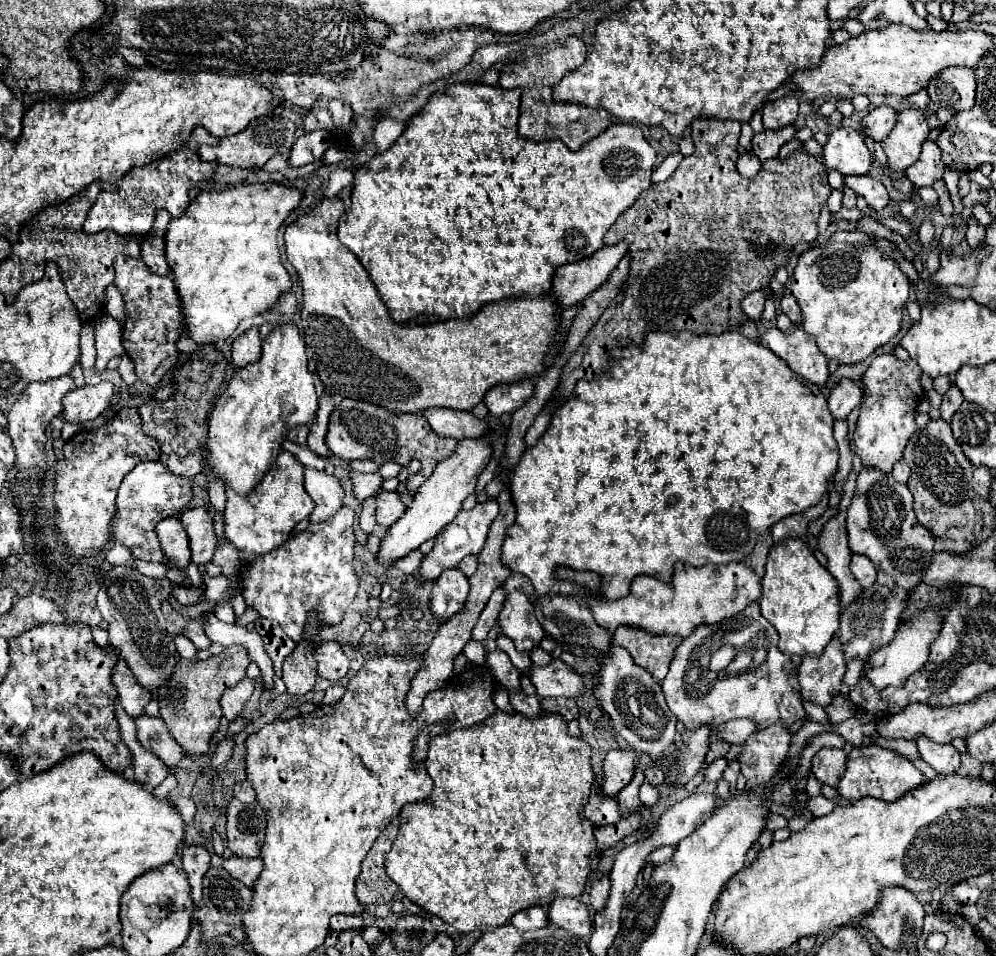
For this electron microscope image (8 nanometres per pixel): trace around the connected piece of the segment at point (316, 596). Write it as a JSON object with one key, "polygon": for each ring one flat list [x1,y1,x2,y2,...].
{"polygon":[[342,507,328,521,308,525,276,551,258,557,248,571,240,571,238,587,244,593,246,605,256,607,260,617,280,623,284,633,294,641,302,639,306,613,312,609,318,611,318,619,324,625,340,623,342,613,358,591,358,579,352,567,354,517,356,513,350,507]]}

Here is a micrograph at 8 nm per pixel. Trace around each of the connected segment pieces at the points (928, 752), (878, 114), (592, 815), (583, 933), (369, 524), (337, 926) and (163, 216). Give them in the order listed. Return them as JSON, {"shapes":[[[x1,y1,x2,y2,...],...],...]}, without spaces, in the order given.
{"shapes":[[[916,739,920,757,934,767,940,775,950,775,960,767,960,753,950,745,942,743,932,743,932,739]],[[882,105,882,107,874,107,874,111,866,113,862,121,864,121,868,133,872,135,872,139,882,141,886,137,886,133,892,131,892,127,896,123,896,115,898,115,896,109]],[[592,791,590,801,584,807,584,817,590,819,594,825,610,825,620,819,620,809,616,799]],[[556,897,548,909,548,917,554,925,572,931,580,937,590,937,592,921,590,921,590,907,578,899]],[[374,495,368,497,368,501,362,503,362,513,360,513,358,517,360,517,360,519,358,519,360,529,362,529,366,535,370,535,372,529,374,529,374,525,376,525,376,499,374,499]],[[332,915,330,919,330,929,334,931,344,931,344,929,358,929,362,927,362,919,360,917,354,917,354,915]],[[164,209,156,211,156,221,154,221,152,231,148,235,144,235,140,241,142,261,156,275,170,275,170,267,168,267,166,253,164,253,164,235,166,235,170,219,172,217,168,215,168,211,164,211]]]}

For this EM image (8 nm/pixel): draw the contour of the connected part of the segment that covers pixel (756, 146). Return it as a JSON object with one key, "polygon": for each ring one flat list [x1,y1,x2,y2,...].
{"polygon":[[788,125,788,127,776,129,776,131,764,129,762,133,754,135,754,139,752,139,752,153,754,153,760,161,768,161,768,159,772,159,772,157,778,157,780,147,782,147,784,143,788,143,788,141,796,135,796,131,798,131,796,125]]}

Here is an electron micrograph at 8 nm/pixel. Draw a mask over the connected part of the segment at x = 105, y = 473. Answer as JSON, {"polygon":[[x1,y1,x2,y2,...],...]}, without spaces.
{"polygon":[[124,407,112,421,96,431,80,431,64,445,64,457,56,467,56,493,54,503,58,511,58,531,70,549,70,555,94,557,104,553,112,539,110,523,116,513,116,495,120,481,136,463,158,461,160,443,144,435,138,407]]}

